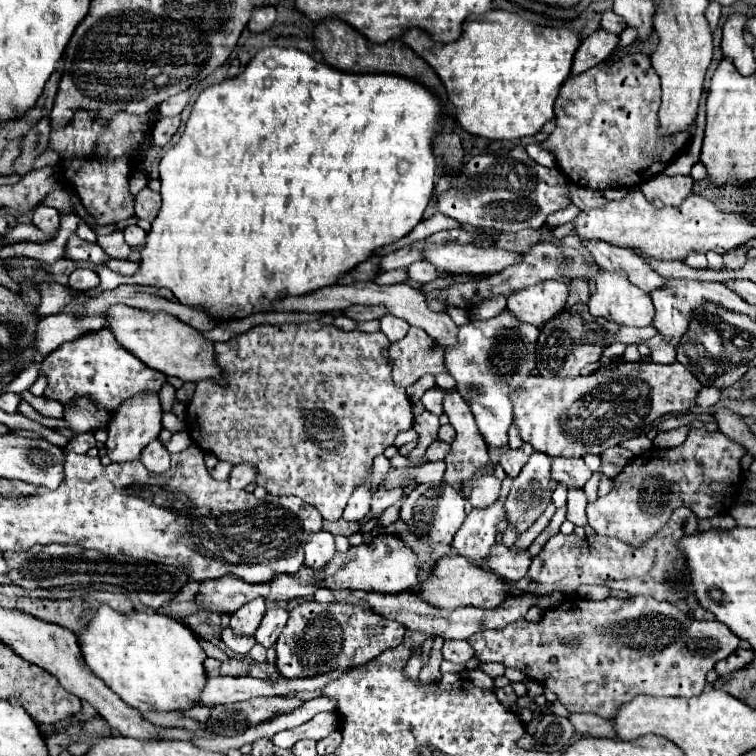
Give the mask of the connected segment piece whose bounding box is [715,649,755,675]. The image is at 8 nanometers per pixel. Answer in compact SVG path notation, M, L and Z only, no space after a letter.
M737 649L737 651L733 651L727 659L723 659L723 661L719 661L717 665L715 665L715 671L719 673L719 675L725 675L725 673L731 673L731 671L737 671L737 669L743 669L747 663L751 663L751 659L753 659L753 651L745 651L745 649Z

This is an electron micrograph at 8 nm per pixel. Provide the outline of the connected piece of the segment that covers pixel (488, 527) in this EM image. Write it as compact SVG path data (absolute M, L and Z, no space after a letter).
M497 499L489 507L471 509L453 537L453 547L459 555L467 557L471 563L479 563L487 557L489 547L497 537L497 523L507 519L505 501Z

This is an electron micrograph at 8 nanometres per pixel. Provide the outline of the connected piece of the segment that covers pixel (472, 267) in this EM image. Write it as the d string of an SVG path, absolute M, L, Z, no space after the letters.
M423 245L423 259L447 273L465 275L489 275L503 271L505 267L517 263L521 253L503 251L499 247L475 247L475 245Z

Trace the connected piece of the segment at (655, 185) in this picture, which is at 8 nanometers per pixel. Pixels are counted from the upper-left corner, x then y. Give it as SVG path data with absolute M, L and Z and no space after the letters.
M661 173L661 175L655 175L653 179L645 181L639 189L641 189L641 193L645 195L647 201L659 199L663 205L679 207L683 203L683 199L693 189L693 177L691 175L669 177L665 173Z

